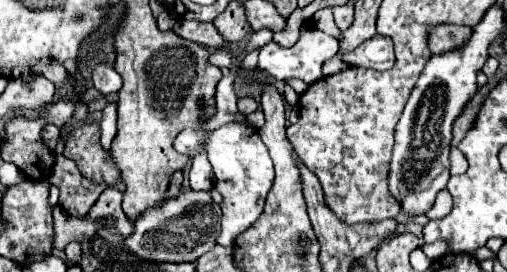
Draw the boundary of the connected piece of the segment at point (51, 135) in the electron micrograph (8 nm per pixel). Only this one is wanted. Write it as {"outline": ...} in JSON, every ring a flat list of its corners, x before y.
{"outline":[[47,124,47,128,43,130,43,140,47,140,47,148,51,148,53,152,55,152,55,148,57,148,59,134,61,134,61,130,53,128,53,124]]}

